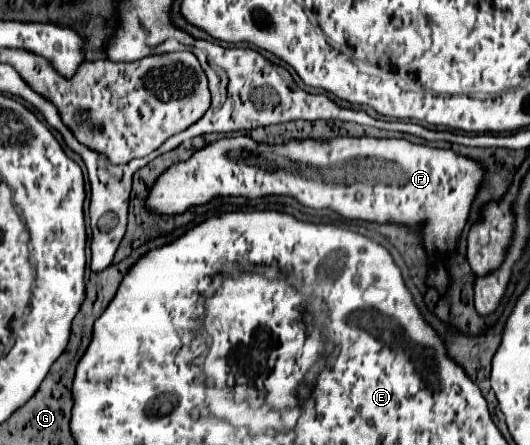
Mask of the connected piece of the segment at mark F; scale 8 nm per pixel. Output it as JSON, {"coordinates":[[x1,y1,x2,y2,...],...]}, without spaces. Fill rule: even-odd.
{"coordinates":[[250,136,226,138,218,140,198,152,192,154,186,162,178,162,170,170,166,170,158,182,152,186,148,196,148,208,166,216,182,214,188,206,198,206,214,196,246,196,260,198,268,194,284,194,294,196,298,202,310,208,332,208,340,216,350,220,372,220,372,222,402,222,408,226,424,224,424,246,430,256,440,250,442,254,454,250,456,240,466,224,468,210,476,190,484,178,484,170,478,162,458,156,452,150,440,150,430,146,410,144,408,140,398,138,334,138,326,142,318,140,290,140,282,146,256,144]]}

